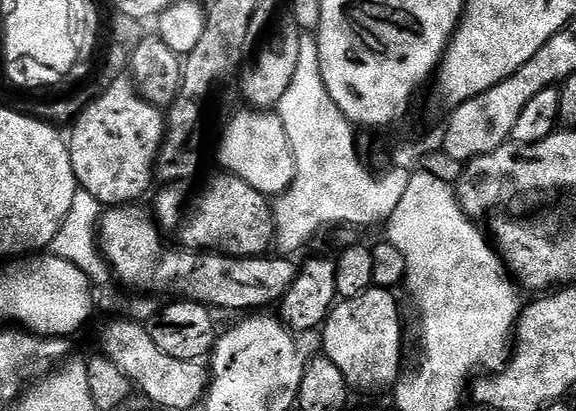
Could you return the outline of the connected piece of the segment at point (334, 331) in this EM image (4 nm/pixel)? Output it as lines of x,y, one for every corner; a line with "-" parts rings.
372,286
361,295
346,297
338,301
324,321
323,332
324,355
338,367
347,380
348,387
366,388
369,392
392,387
399,379
401,370
401,352
403,350
403,322
395,295
388,288

